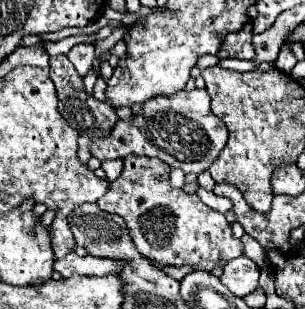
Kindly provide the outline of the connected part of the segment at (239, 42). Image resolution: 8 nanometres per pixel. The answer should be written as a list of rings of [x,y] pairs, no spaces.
[[[247,23],[239,33],[229,33],[223,39],[219,57],[235,57],[235,59],[255,57],[255,51],[251,49],[251,23]]]

